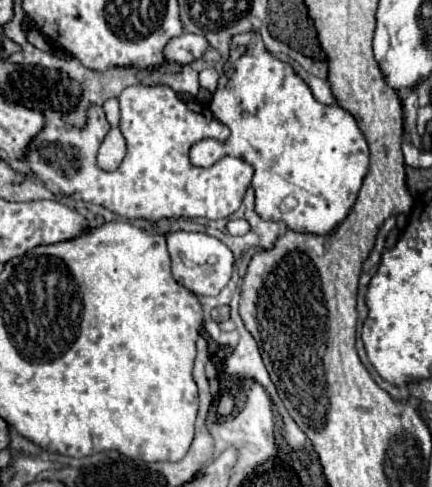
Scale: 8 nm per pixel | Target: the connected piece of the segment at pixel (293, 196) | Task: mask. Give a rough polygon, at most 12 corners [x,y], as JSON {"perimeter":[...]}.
{"perimeter":[[258,34],[234,38],[210,110],[254,168],[254,210],[328,234],[368,170]]}

